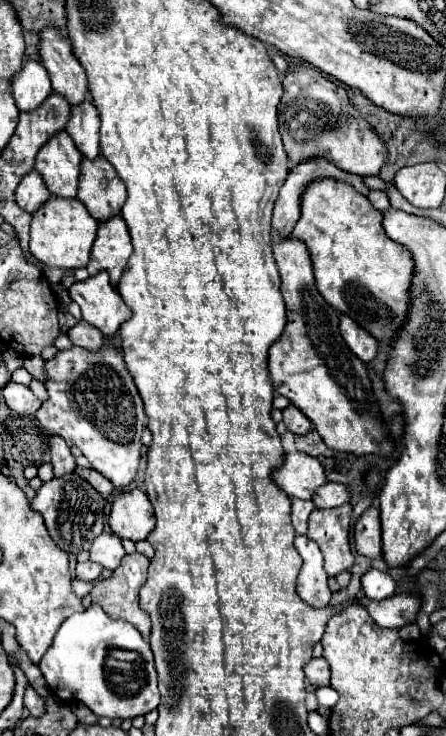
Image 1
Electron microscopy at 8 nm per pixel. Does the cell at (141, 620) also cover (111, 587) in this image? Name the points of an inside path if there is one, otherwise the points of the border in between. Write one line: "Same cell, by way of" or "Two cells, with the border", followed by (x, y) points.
Same cell, by way of (124, 602)

